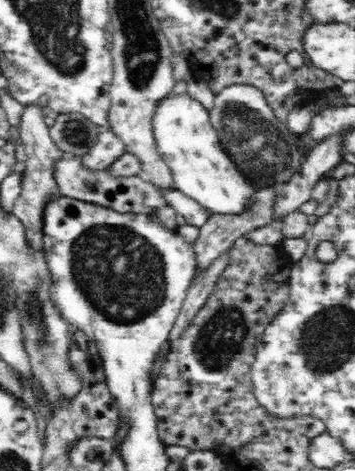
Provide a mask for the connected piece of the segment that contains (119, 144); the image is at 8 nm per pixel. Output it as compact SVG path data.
M112 130L98 134L96 144L82 156L85 166L107 168L126 152L125 143Z

